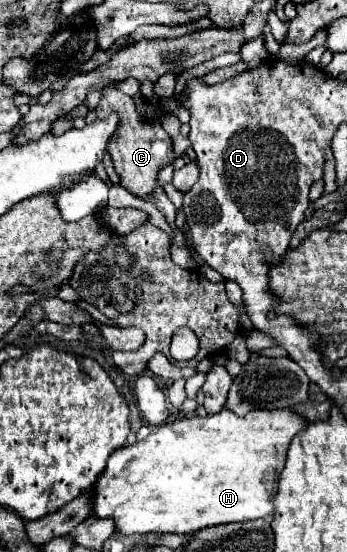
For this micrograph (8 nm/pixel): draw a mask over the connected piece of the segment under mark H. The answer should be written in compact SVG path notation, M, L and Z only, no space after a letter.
M231 410L213 416L185 416L173 424L153 430L147 440L119 448L111 454L103 476L93 486L93 514L113 518L121 534L175 532L193 534L209 526L257 520L273 514L279 474L293 436L307 426L307 420L293 410L253 410L243 418Z

